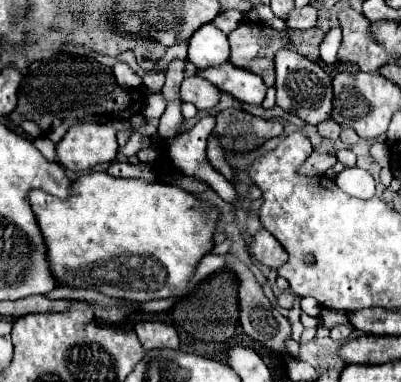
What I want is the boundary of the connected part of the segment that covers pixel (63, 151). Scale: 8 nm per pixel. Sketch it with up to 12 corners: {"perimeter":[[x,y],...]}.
{"perimeter":[[122,119],[77,123],[57,143],[57,161],[89,171],[117,155]]}

